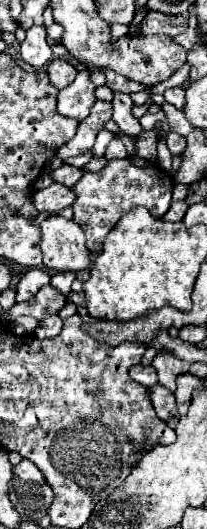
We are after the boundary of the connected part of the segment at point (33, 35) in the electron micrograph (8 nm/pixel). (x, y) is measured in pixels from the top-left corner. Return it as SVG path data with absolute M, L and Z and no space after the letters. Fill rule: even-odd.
M43 25L27 29L27 37L21 43L21 57L25 63L29 63L35 69L49 65L49 61L53 59L53 53L47 43L47 33Z

